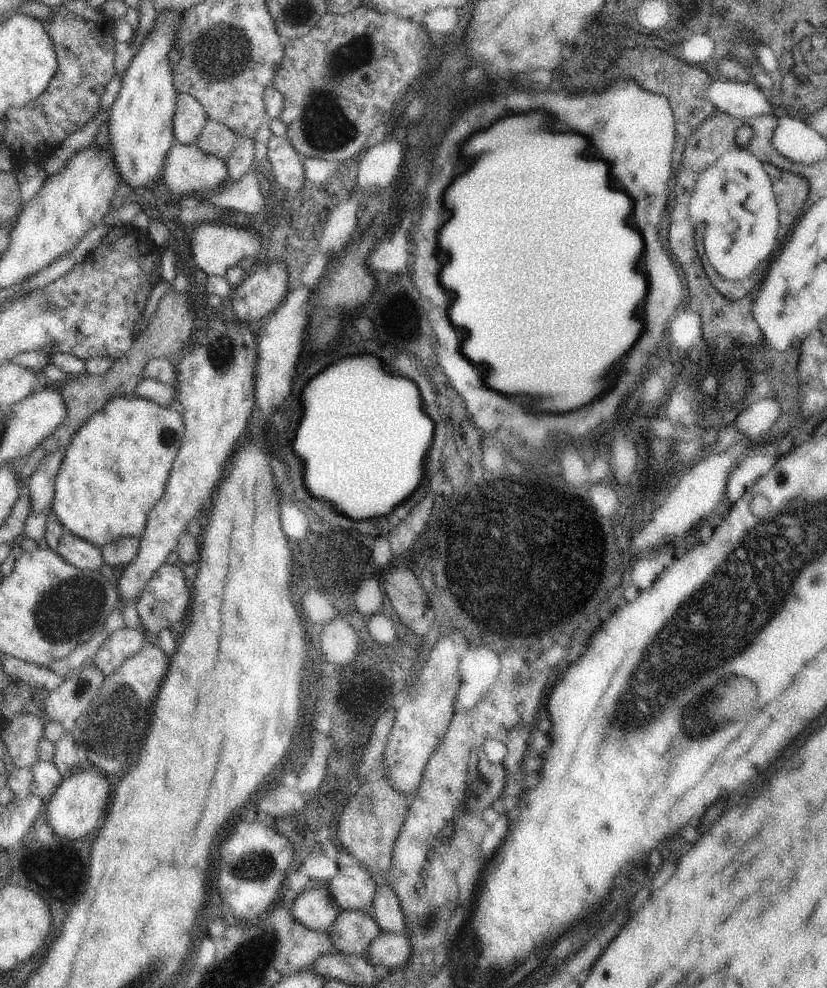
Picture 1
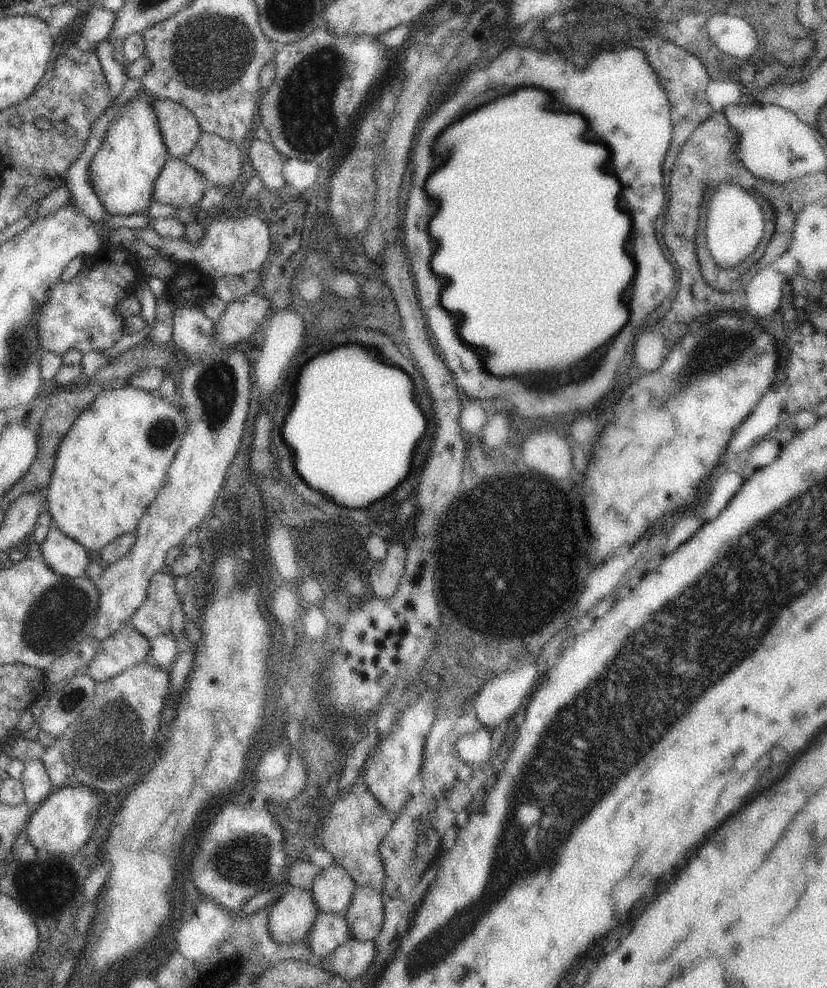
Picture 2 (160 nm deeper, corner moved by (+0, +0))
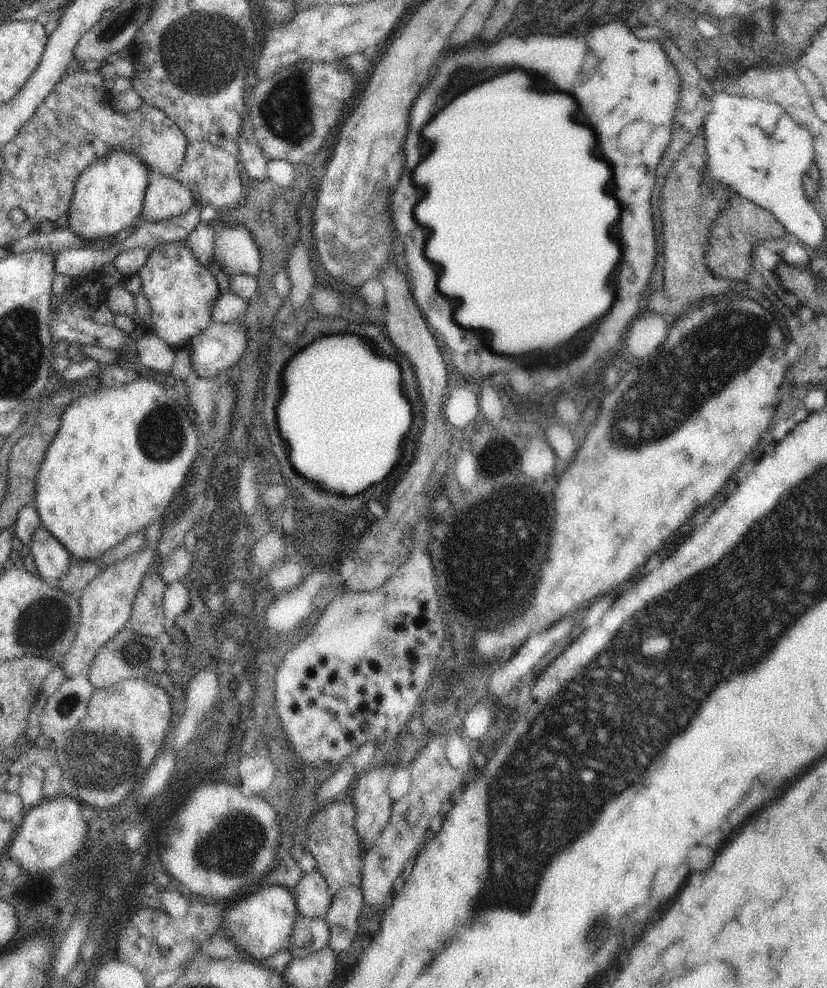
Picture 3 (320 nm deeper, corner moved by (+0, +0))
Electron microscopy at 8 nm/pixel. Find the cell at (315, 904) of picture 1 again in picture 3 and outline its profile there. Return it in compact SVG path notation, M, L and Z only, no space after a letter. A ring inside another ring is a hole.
M264 883L255 893L227 904L228 912L222 918L222 932L232 938L242 952L250 954L249 959L244 960L263 963L266 958L289 947L290 936L300 914L296 908L294 894L288 888Z

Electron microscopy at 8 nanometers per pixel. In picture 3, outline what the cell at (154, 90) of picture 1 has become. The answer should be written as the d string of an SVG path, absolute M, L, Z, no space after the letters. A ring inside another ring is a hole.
M124 148L106 152L106 156L98 158L82 172L74 188L74 196L67 211L71 234L76 234L82 242L100 242L130 228L139 221L151 180L150 168L136 152L124 152Z

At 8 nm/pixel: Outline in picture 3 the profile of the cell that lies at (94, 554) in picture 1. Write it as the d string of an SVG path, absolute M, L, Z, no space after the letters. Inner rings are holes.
M43 527L37 530L25 553L35 563L40 577L52 583L60 580L75 561L70 552Z

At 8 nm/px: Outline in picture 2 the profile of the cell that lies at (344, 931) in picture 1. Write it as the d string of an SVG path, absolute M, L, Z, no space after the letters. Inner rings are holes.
M318 912L310 927L307 947L311 950L312 961L323 959L327 954L334 952L338 945L352 939L345 916L336 913Z

